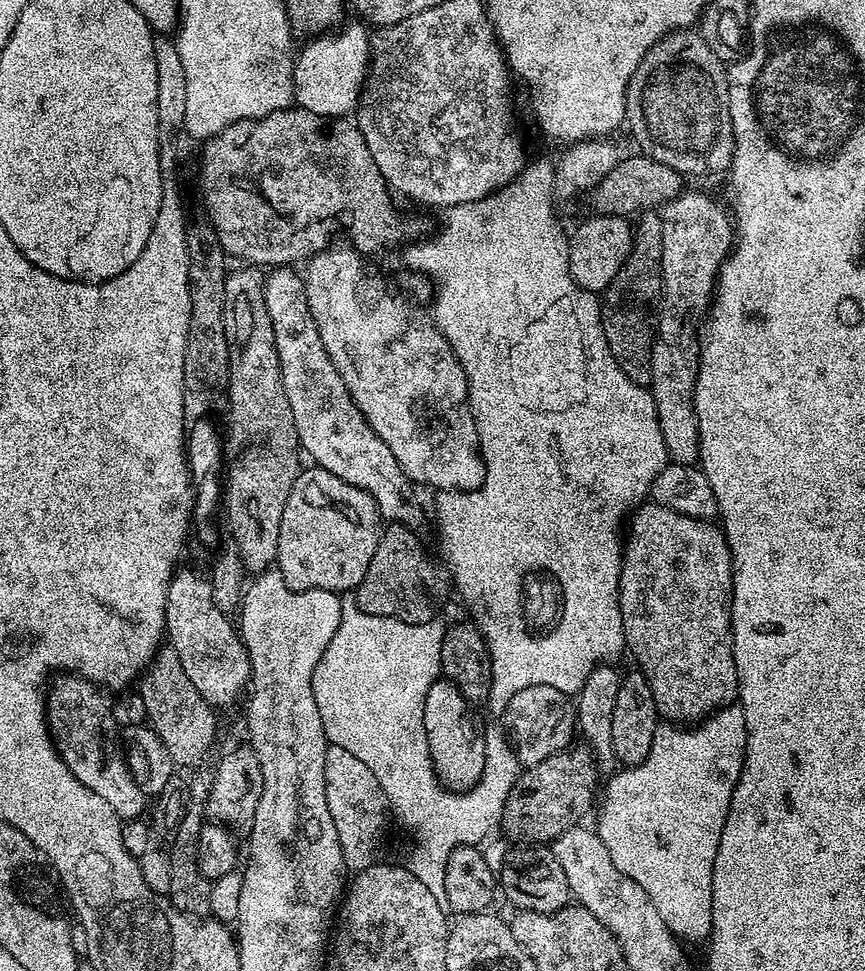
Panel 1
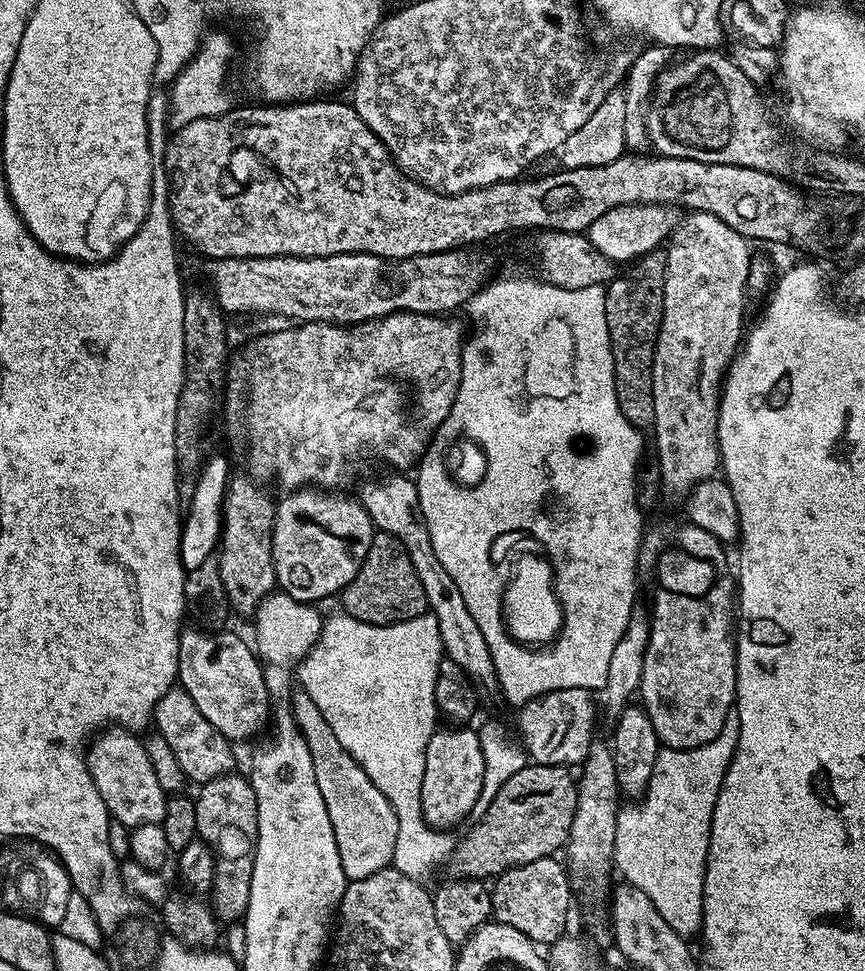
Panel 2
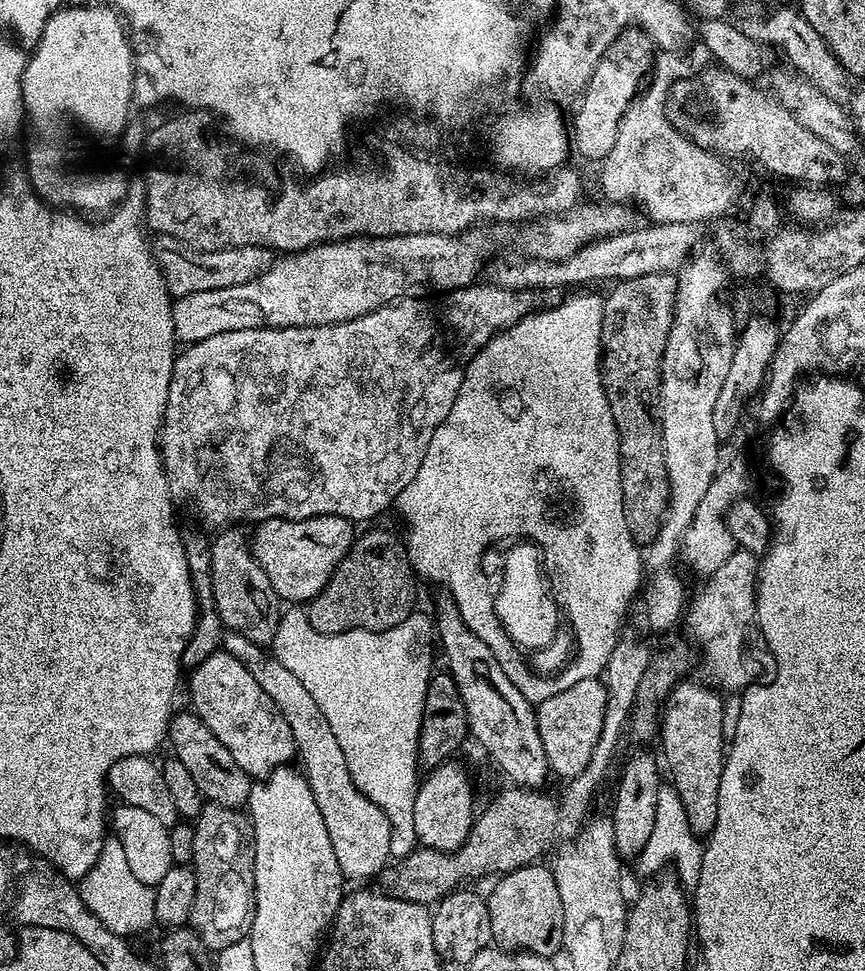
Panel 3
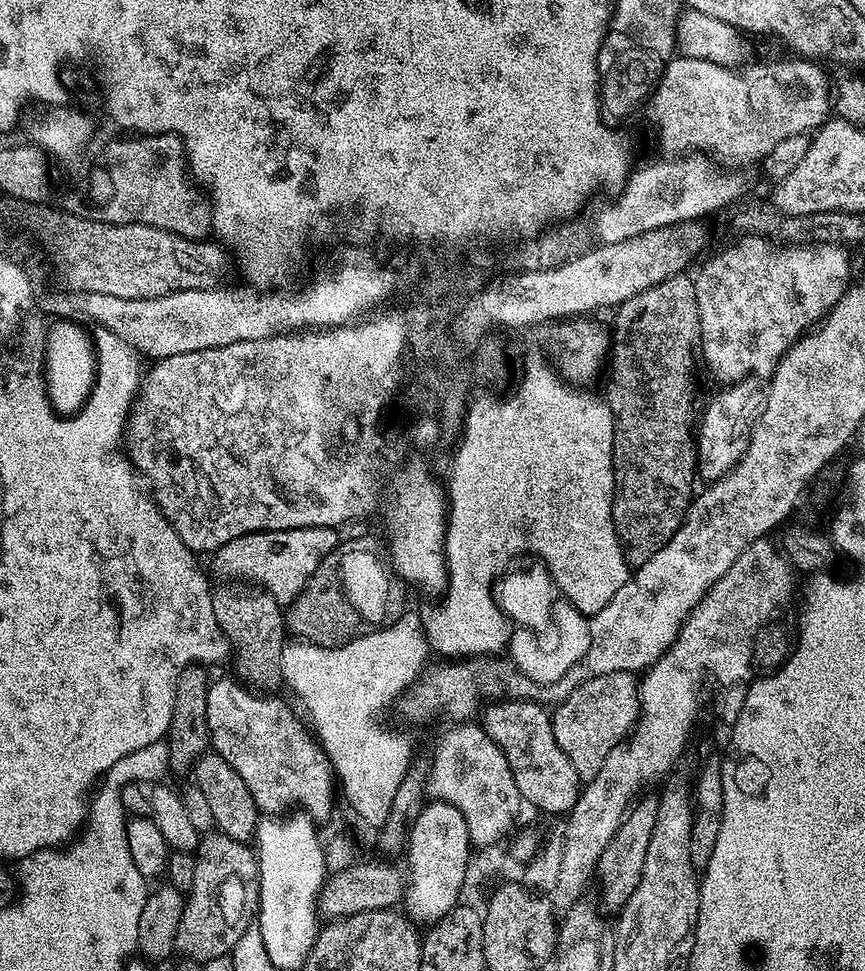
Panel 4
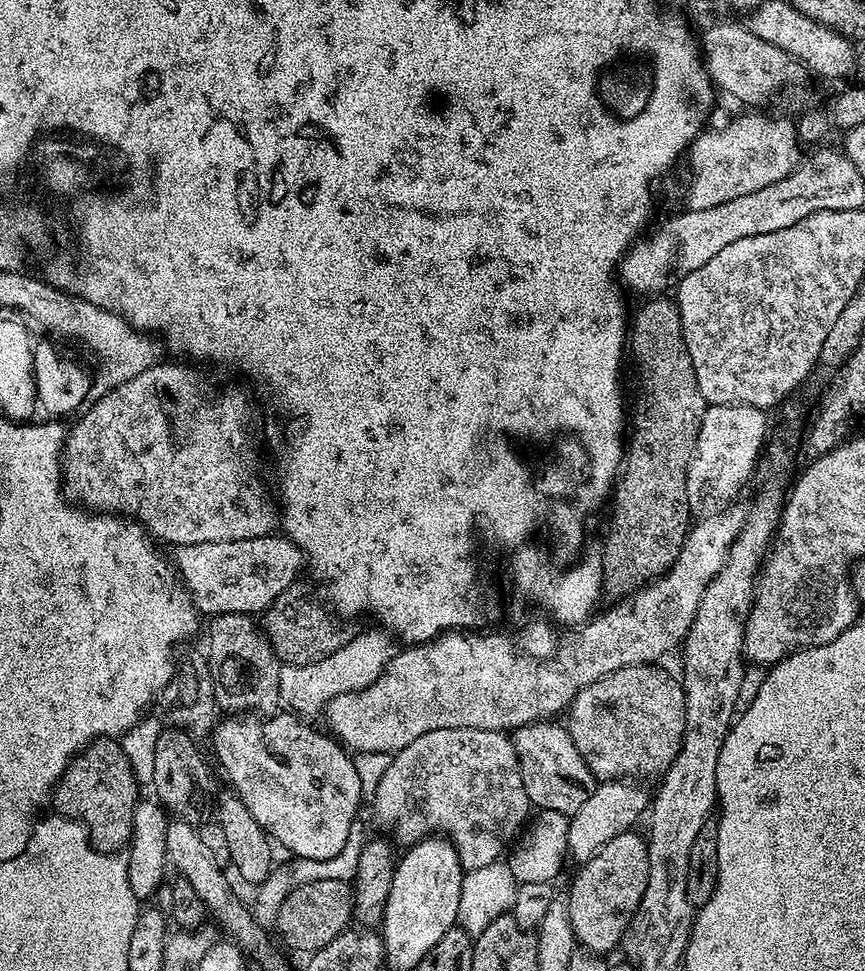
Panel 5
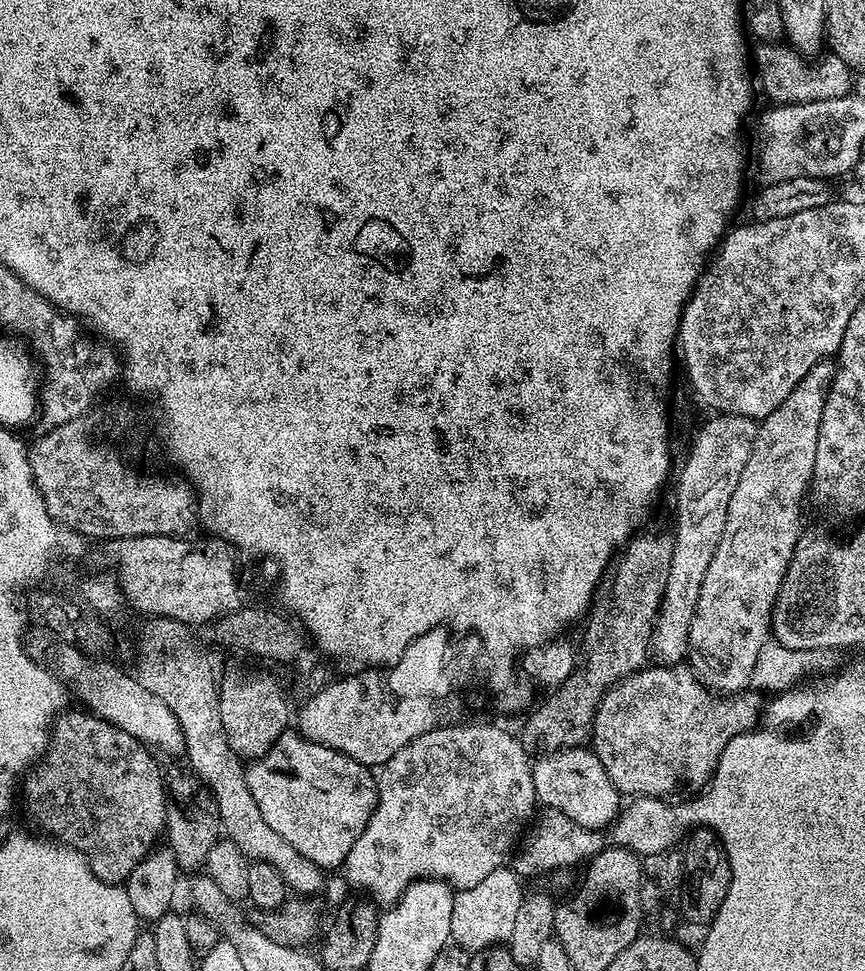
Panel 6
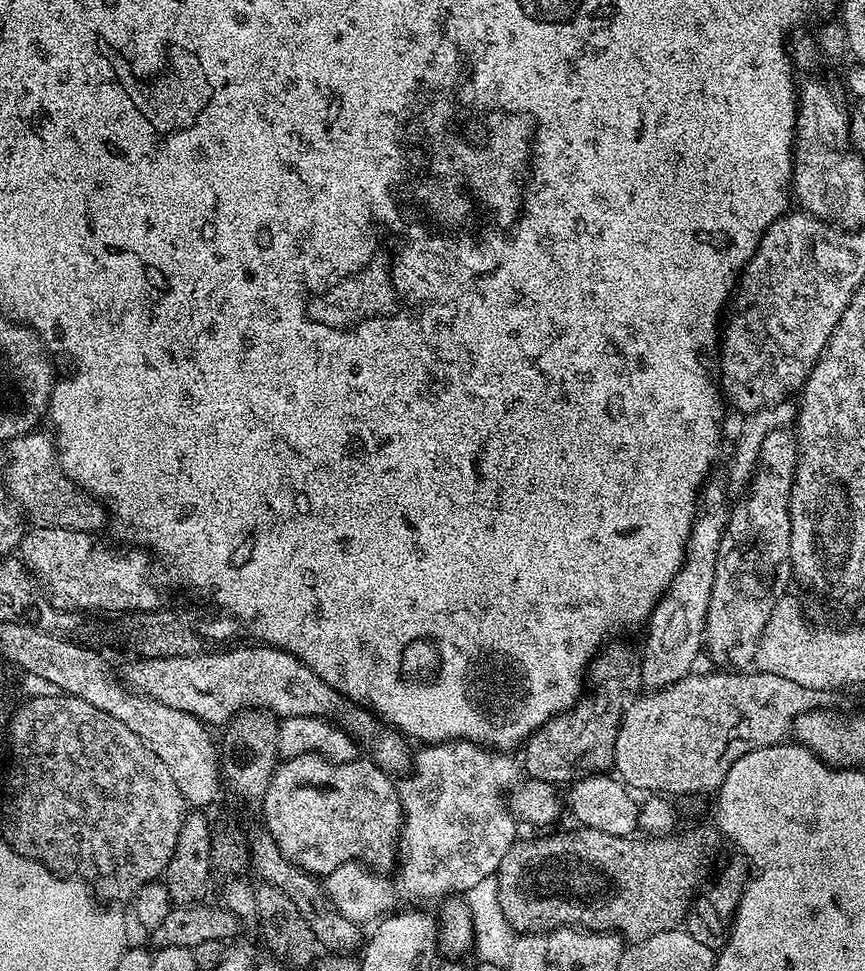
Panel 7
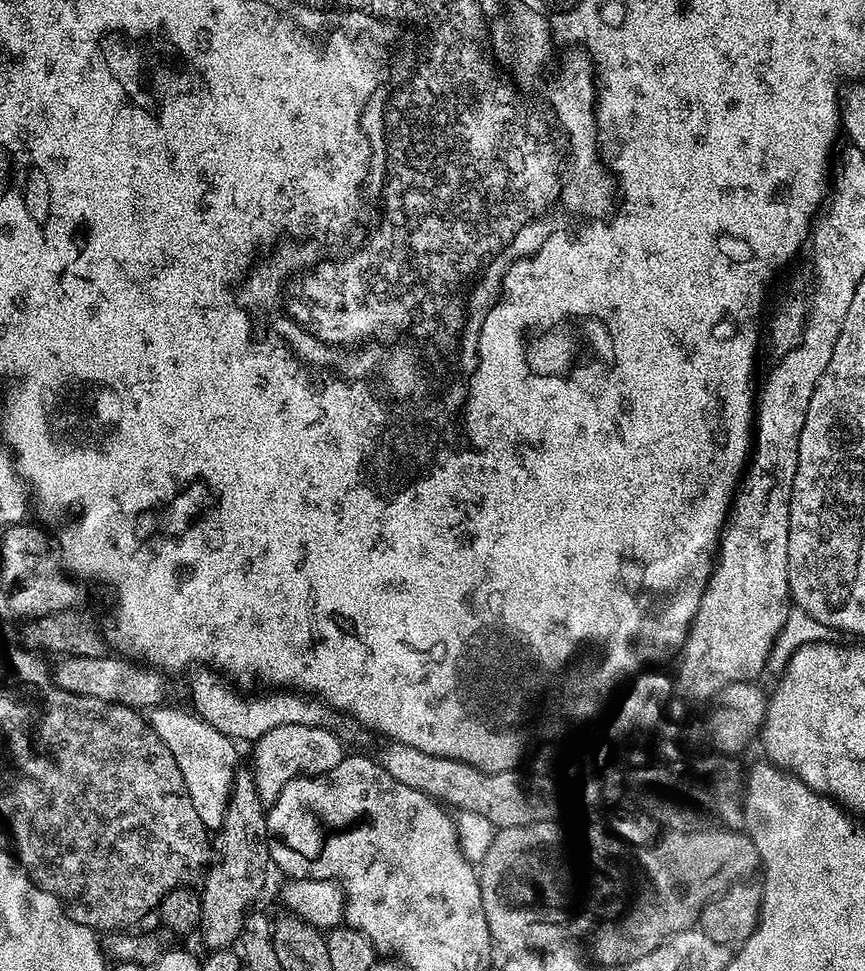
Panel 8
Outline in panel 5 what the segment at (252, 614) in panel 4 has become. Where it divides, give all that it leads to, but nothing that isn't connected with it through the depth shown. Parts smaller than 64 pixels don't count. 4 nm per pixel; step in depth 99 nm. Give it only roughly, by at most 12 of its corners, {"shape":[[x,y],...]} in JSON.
{"shape":[[247,612],[211,617],[210,671],[228,714],[281,707],[280,659]]}

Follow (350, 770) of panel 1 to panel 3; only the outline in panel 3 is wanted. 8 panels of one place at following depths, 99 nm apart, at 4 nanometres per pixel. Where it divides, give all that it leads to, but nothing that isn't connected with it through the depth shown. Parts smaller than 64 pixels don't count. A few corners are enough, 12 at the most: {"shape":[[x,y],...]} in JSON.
{"shape":[[261,645],[222,648],[270,694],[345,881],[390,864],[390,818],[354,786],[306,686]]}

